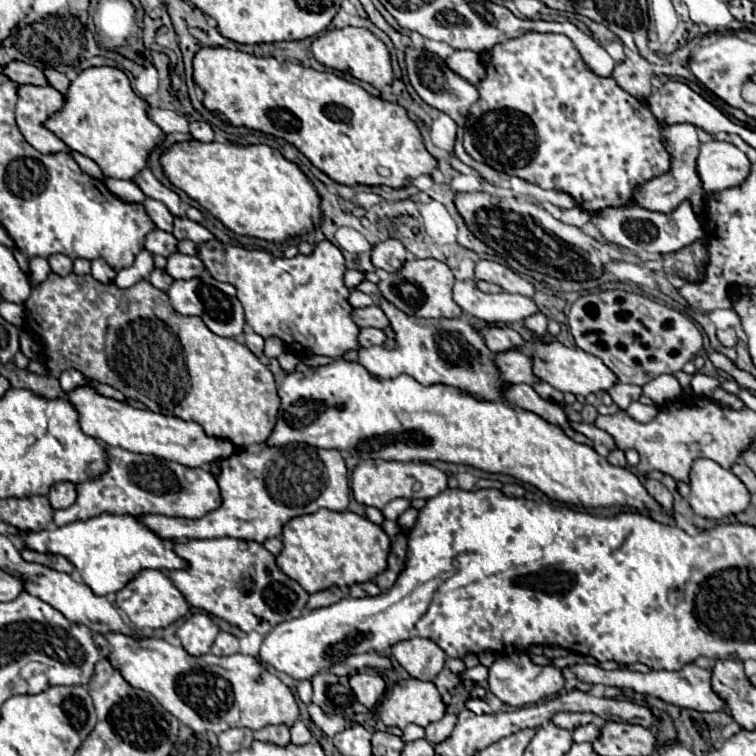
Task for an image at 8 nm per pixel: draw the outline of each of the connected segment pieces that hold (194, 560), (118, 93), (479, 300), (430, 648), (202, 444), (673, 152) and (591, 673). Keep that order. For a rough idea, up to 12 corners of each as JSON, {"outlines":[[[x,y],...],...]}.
{"outlines":[[[256,541],[174,543],[188,605],[270,633],[308,593]],[[90,67],[48,119],[112,179],[166,139],[124,71]],[[456,281],[454,301],[484,321],[514,323],[538,313],[532,299],[482,293]],[[410,639],[390,649],[420,681],[432,681],[446,655],[430,639]],[[70,391],[82,431],[112,447],[204,467],[238,453],[194,421]],[[666,125],[670,171],[636,187],[634,203],[672,213],[700,209],[696,127]],[[572,665],[584,683],[654,695],[696,711],[722,711],[710,671],[606,671]]]}

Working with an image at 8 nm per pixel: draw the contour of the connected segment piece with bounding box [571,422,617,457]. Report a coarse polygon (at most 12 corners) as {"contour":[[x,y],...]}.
{"contour":[[571,422],[571,427],[593,442],[604,457],[616,449],[614,439],[593,424]]}

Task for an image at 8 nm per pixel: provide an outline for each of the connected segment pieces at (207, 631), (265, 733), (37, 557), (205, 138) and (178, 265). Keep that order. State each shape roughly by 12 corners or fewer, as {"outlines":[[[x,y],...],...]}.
{"outlines":[[[194,613],[178,629],[190,655],[210,653],[218,625]],[[266,725],[254,731],[254,739],[288,745],[286,725]],[[20,551],[24,561],[40,563],[54,571],[74,573],[72,563],[62,555]],[[204,121],[190,123],[190,133],[202,143],[214,141],[214,131]],[[168,257],[166,273],[174,279],[200,277],[206,267],[198,257]]]}

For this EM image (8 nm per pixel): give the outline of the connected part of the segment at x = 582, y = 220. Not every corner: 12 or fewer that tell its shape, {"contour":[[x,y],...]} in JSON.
{"contour":[[580,207],[566,209],[562,221],[586,225],[590,215]]}

